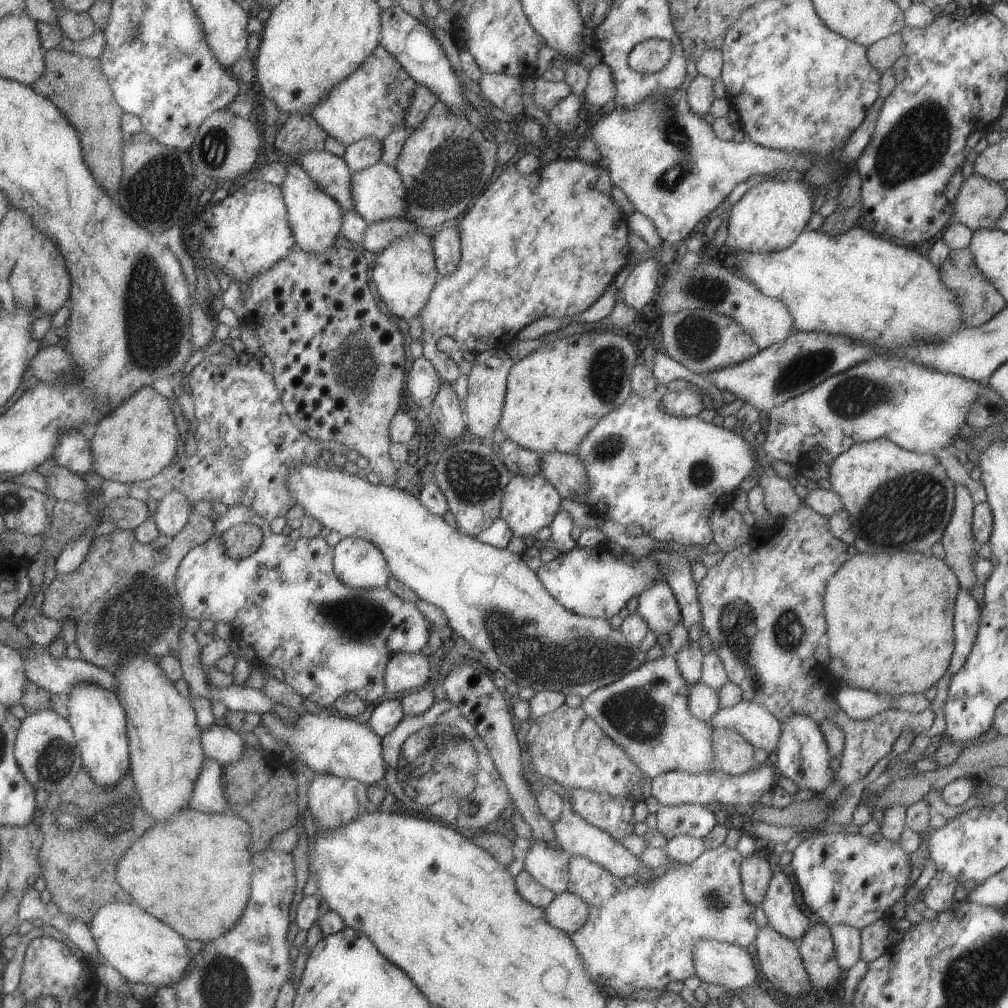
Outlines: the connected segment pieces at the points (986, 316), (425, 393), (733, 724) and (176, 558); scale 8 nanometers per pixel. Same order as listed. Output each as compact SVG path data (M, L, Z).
M967 248L950 250L938 271L943 286L956 294L957 304L961 308L961 327L977 328L1005 308L1005 300L995 290L994 286L991 286L983 278L983 274L977 270L977 266L973 264L973 258L971 258L971 253Z
M423 356L413 360L407 374L407 392L418 407L429 410L442 382L429 360Z
M745 700L731 707L719 708L707 726L711 729L727 728L741 734L752 747L765 750L770 759L774 756L781 732L781 723L771 712L757 702Z
M190 513L183 528L174 536L160 535L149 543L139 543L134 538L131 530L116 529L109 534L97 536L91 542L91 546L85 554L85 559L79 567L70 574L57 573L43 589L39 615L54 619L61 624L70 620L75 625L75 645L82 654L81 659L93 664L105 671L115 669L121 660L127 660L129 656L145 656L147 660L159 660L164 655L174 652L179 647L179 632L185 629L187 616L183 612L183 606L179 602L179 596L175 592L175 572L183 556L195 548L207 542L211 538L223 538L225 554L231 560L248 558L257 551L261 545L263 533L261 529L249 523L241 523L227 529L222 536L217 536L214 524L208 517Z

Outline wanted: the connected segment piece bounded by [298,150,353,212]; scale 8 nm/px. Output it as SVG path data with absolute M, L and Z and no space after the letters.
M301 150L298 159L307 176L317 184L319 190L323 190L339 204L342 212L353 210L349 186L351 173L343 158L333 156L325 150Z

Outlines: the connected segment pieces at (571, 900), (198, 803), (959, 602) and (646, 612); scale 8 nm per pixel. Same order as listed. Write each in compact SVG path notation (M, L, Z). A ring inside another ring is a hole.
M567 891L557 894L543 912L546 922L568 935L579 930L587 920L587 904Z
M204 757L199 776L193 784L188 808L196 812L229 812L221 780L221 765L215 760Z
M958 586L953 615L954 647L946 671L951 678L955 672L960 670L971 652L979 629L979 613L979 602L973 600L965 588Z
M664 580L649 582L645 590L637 596L637 611L647 629L656 635L669 634L679 620L681 614L679 606L671 588Z

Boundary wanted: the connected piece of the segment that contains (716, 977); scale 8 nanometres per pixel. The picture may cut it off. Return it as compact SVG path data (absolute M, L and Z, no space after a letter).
M717 940L693 942L693 969L702 982L738 992L755 984L757 970L746 948Z

